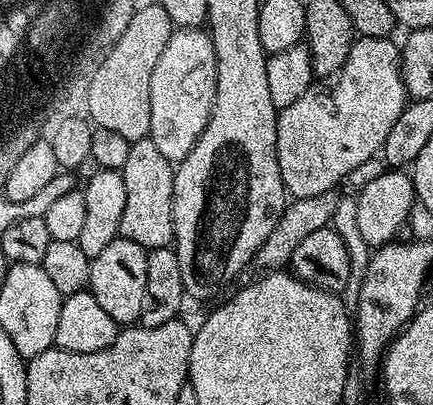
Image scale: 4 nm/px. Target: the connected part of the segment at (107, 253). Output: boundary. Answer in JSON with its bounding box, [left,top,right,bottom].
[89,236,148,326]

